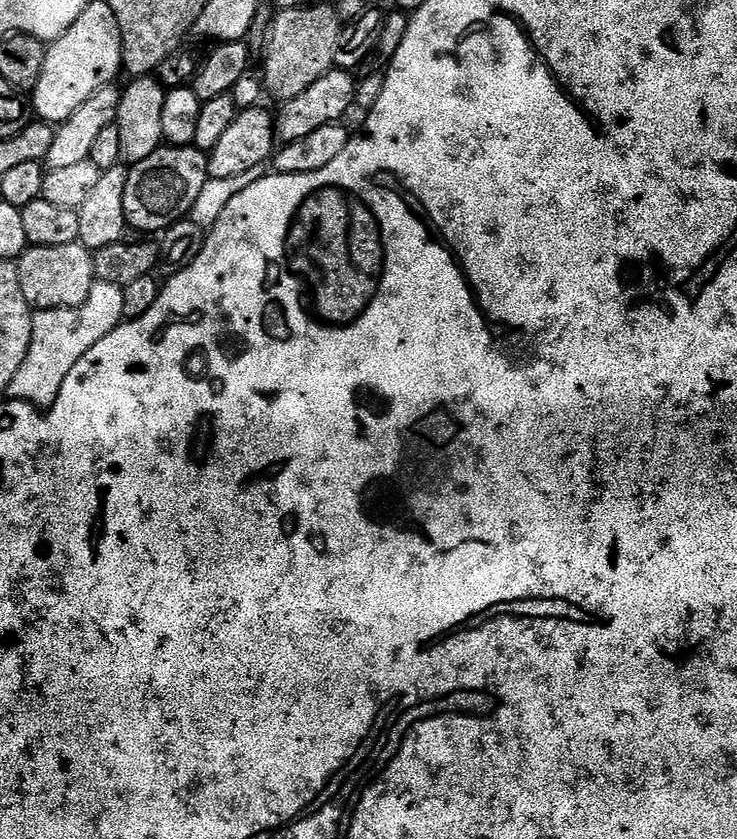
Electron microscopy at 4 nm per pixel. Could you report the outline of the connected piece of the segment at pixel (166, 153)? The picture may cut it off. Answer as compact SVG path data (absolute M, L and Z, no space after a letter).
M161 146L150 158L131 165L126 182L126 218L129 225L145 234L163 233L164 229L191 213L198 194L208 181L208 157L195 146Z

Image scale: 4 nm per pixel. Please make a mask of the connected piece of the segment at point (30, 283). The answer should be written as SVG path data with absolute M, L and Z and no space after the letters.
M78 242L66 246L29 246L16 264L16 273L28 307L42 312L51 308L80 308L98 283L92 253Z

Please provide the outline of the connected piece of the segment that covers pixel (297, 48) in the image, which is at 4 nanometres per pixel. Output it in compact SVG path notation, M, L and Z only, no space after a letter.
M305 2L300 8L282 8L271 17L267 29L268 45L264 48L262 79L265 93L276 102L298 98L309 86L314 86L322 74L336 67L334 53L338 51L338 38L342 21L339 11L328 4Z

